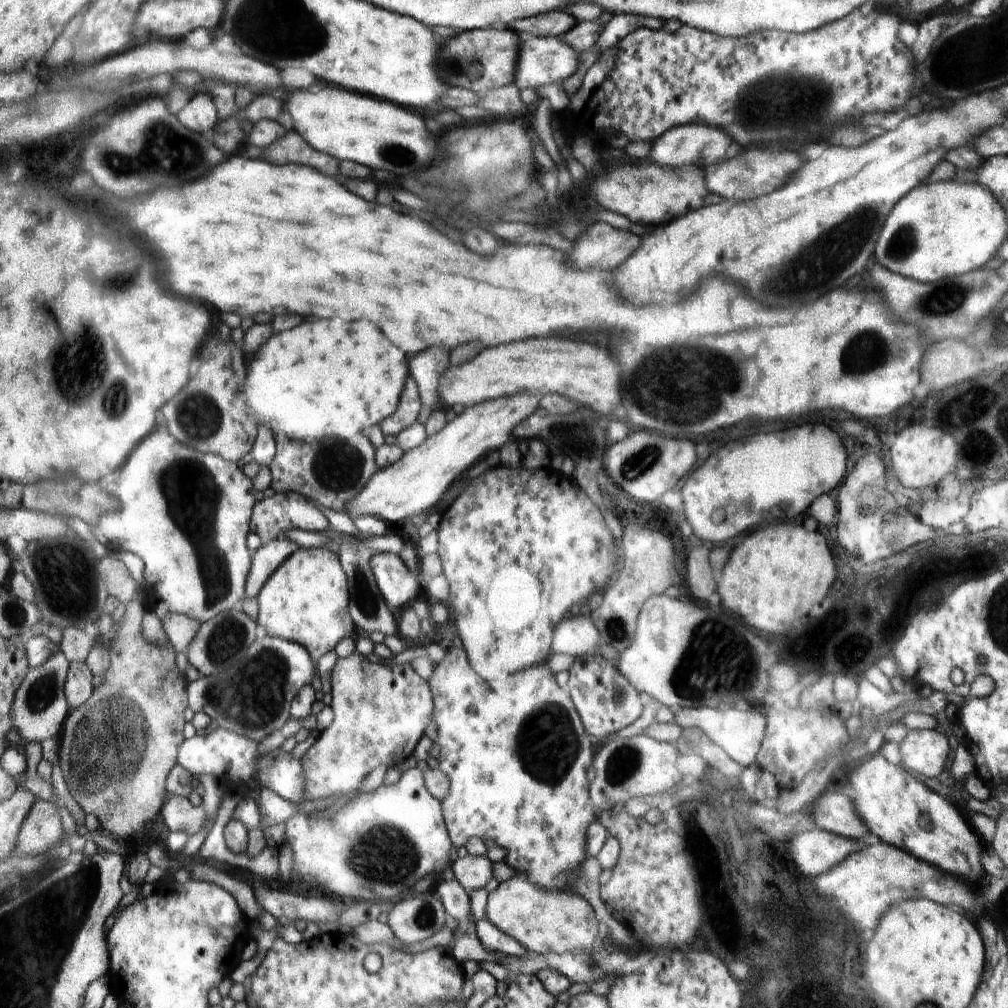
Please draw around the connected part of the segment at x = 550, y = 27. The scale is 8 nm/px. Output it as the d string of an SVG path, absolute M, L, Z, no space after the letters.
M548 11L538 13L532 18L525 18L523 21L516 21L515 25L508 27L517 35L522 33L536 36L561 37L565 32L573 27L577 20L559 11Z

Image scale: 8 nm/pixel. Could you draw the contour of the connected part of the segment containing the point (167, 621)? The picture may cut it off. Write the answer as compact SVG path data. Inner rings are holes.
M172 613L160 619L176 654L186 653L202 624L197 618Z

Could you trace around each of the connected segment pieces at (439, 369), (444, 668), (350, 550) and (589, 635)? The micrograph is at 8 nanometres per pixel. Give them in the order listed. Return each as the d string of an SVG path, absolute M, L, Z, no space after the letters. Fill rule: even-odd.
M432 346L410 360L410 374L419 387L419 397L424 406L435 408L440 375L449 367L448 350L444 346Z
M455 646L446 650L446 654L438 666L434 666L434 672L428 679L432 694L435 699L434 722L438 730L437 744L440 746L438 762L440 769L449 778L449 793L442 801L443 814L447 819L447 829L450 831L452 842L456 846L464 847L470 838L480 838L480 840L494 840L497 846L506 849L505 863L510 864L516 872L527 874L527 879L547 887L548 890L573 890L574 880L578 876L580 864L587 858L587 831L588 826L596 820L596 808L592 803L591 796L588 796L588 778L586 778L586 768L592 766L595 761L592 754L592 744L588 740L588 734L584 732L583 722L579 718L578 710L574 706L574 700L558 684L558 678L553 675L550 666L532 666L531 669L520 670L518 674L512 674L508 682L504 684L502 694L494 694L494 681L484 682L474 668L470 668L470 660L464 648Z
M354 541L342 543L337 551L342 560L343 569L347 573L347 583L350 587L350 613L352 620L356 623L360 634L372 634L372 632L382 632L391 635L398 632L398 626L394 621L392 610L388 606L381 590L372 576L371 558L374 554L373 548L366 543L356 544Z
M572 616L556 626L552 638L552 653L573 657L594 655L600 648L600 632L590 616Z

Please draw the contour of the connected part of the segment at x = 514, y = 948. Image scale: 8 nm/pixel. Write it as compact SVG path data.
M487 919L476 921L475 933L482 943L482 947L488 948L492 952L512 957L525 957L527 954L527 951L514 938L503 934Z

